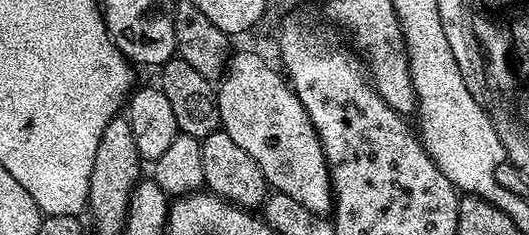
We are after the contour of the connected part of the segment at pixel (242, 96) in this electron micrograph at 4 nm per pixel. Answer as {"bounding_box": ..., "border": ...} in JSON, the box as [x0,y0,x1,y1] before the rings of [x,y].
{"bounding_box":[216,53,333,215],"border":[[[235,53],[228,58],[224,74],[216,86],[220,128],[231,135],[231,139],[235,139],[235,143],[239,143],[239,147],[243,147],[243,151],[247,151],[247,155],[255,159],[255,163],[259,163],[259,171],[263,171],[266,182],[276,192],[291,195],[291,199],[303,203],[303,207],[307,207],[307,211],[314,215],[328,214],[333,207],[333,183],[329,179],[329,164],[303,103],[299,103],[288,80],[276,68],[273,70],[259,54]]]}

